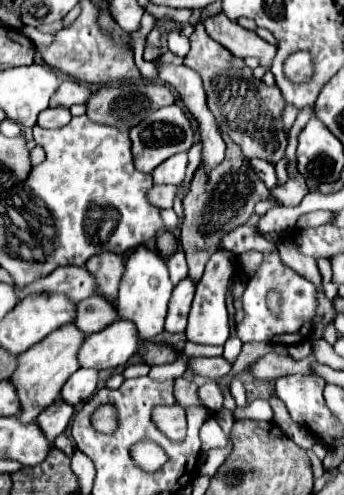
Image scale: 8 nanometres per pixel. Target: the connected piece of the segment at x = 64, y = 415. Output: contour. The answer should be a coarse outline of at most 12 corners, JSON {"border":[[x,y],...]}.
{"border":[[59,398],[39,414],[37,424],[53,442],[67,430],[73,406]]}

